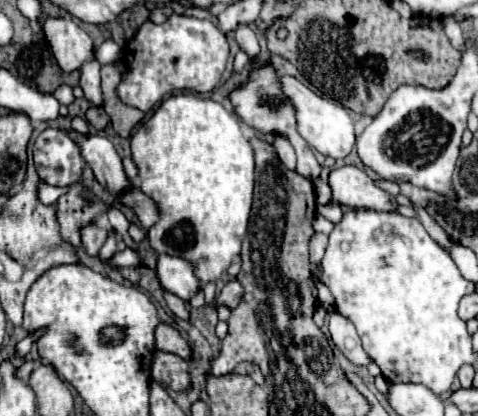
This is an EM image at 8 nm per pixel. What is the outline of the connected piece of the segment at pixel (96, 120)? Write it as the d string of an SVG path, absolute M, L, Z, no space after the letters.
M90 107L90 109L86 111L86 121L88 121L96 131L102 131L102 129L106 127L106 123L108 123L108 115L106 115L106 111L104 111L102 107Z

